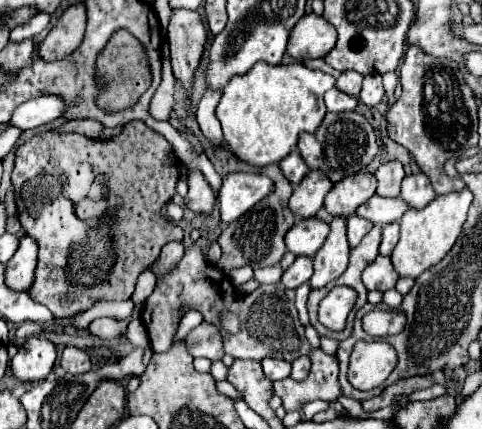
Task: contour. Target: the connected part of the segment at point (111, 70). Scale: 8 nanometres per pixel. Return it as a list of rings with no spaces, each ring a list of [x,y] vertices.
[[[126,29],[114,31],[114,35],[110,37],[110,41],[106,43],[106,47],[96,59],[96,73],[106,85],[102,93],[96,97],[96,103],[100,109],[108,113],[112,111],[116,113],[116,111],[136,105],[136,101],[146,91],[146,87],[150,87],[150,81],[152,81],[152,71],[150,71],[150,63],[148,63],[144,45],[134,35],[130,35]]]

